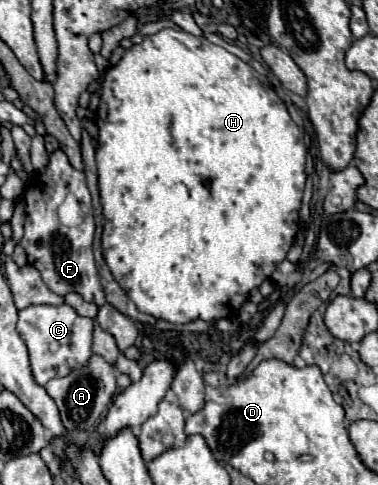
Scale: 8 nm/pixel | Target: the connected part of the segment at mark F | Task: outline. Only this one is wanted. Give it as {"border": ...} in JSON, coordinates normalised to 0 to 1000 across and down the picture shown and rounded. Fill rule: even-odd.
{"border":[[[153,307],[132,320],[127,344],[79,369],[63,414],[69,414],[69,460],[63,489],[53,505],[74,526],[74,542],[95,551],[116,575],[116,584],[153,608],[175,608],[185,600],[212,604],[228,621],[254,625],[259,633],[280,625],[275,596],[265,588],[259,555],[243,530],[243,489],[249,489],[249,447],[243,439],[201,468],[175,468],[153,456],[153,427],[180,398],[196,398],[212,414],[238,427],[238,398],[228,386],[222,353],[206,353],[185,340],[180,324]]]}

